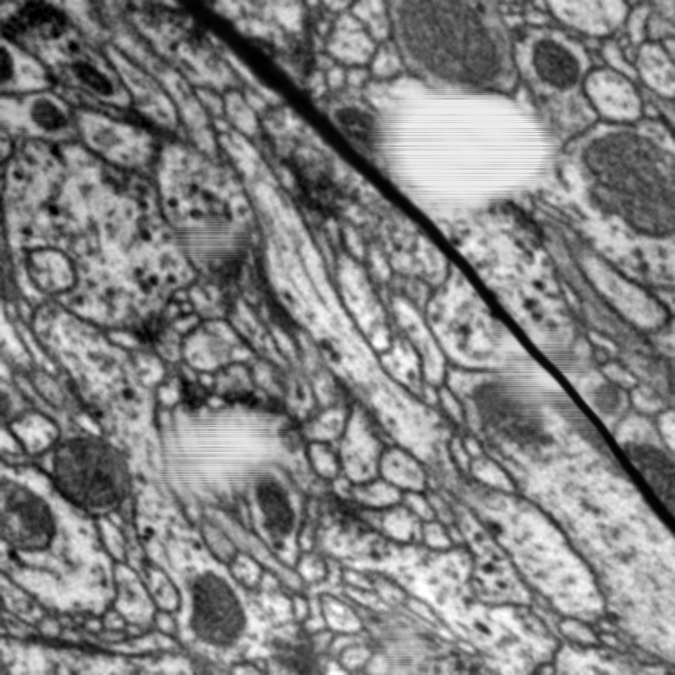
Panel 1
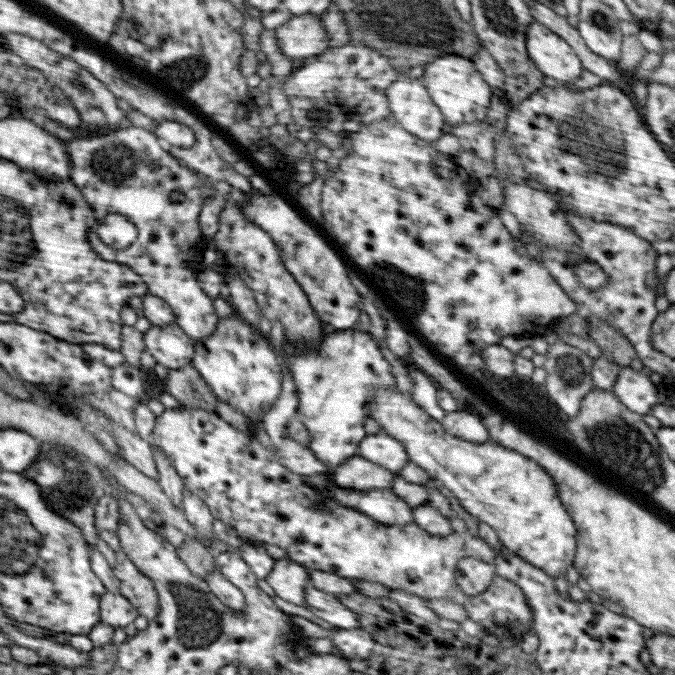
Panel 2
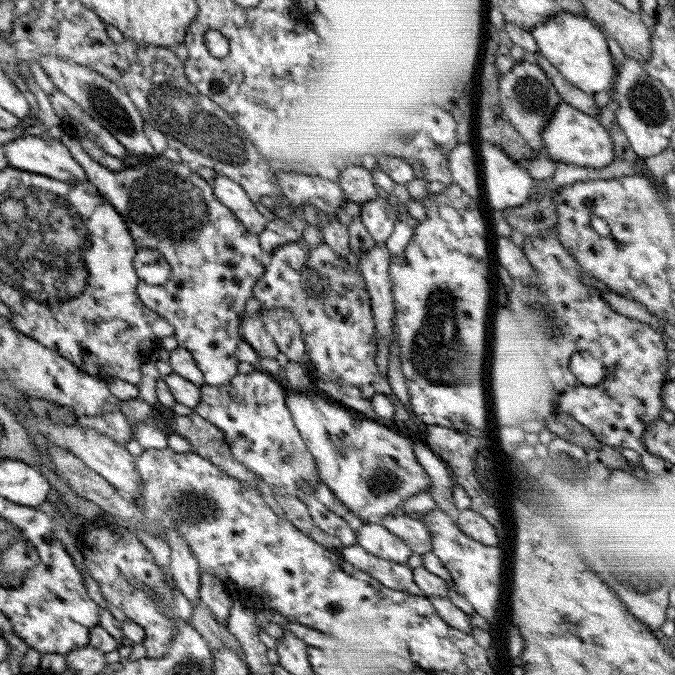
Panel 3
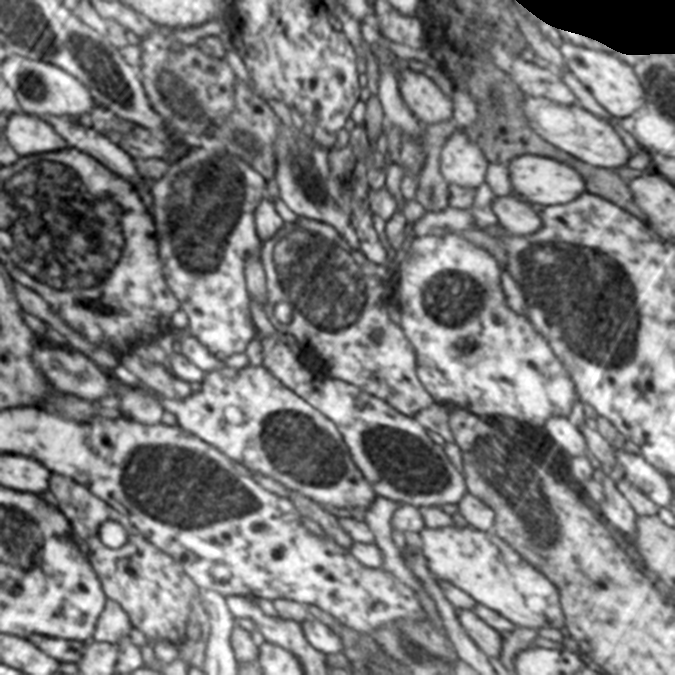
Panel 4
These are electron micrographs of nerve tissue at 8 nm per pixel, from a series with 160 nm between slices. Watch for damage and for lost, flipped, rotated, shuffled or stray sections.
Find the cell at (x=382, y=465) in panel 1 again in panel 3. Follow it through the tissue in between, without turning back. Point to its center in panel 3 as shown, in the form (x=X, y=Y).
(x=413, y=532)

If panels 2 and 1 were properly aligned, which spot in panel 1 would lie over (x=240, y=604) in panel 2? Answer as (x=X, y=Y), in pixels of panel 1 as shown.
(x=265, y=608)

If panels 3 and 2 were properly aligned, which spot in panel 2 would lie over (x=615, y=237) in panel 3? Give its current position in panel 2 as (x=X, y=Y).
(x=592, y=146)

